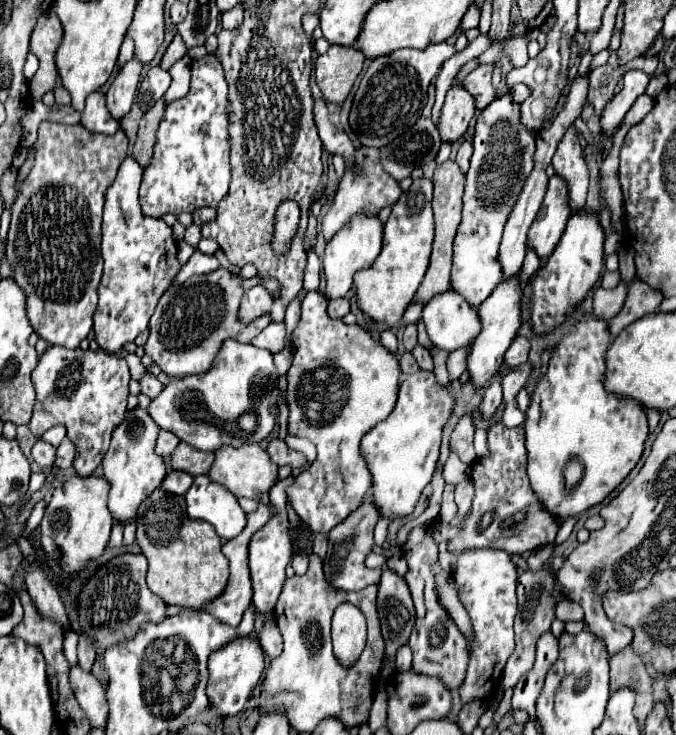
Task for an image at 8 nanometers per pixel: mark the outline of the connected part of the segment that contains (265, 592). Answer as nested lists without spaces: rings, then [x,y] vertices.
[[[294,476],[278,481],[270,490],[270,502],[277,508],[278,514],[269,519],[265,527],[261,527],[249,545],[249,567],[251,567],[251,579],[253,579],[253,603],[259,613],[269,613],[273,611],[277,597],[283,589],[285,583],[285,569],[291,563],[293,549],[291,549],[291,539],[289,539],[289,521],[286,512],[286,489],[295,481]]]

